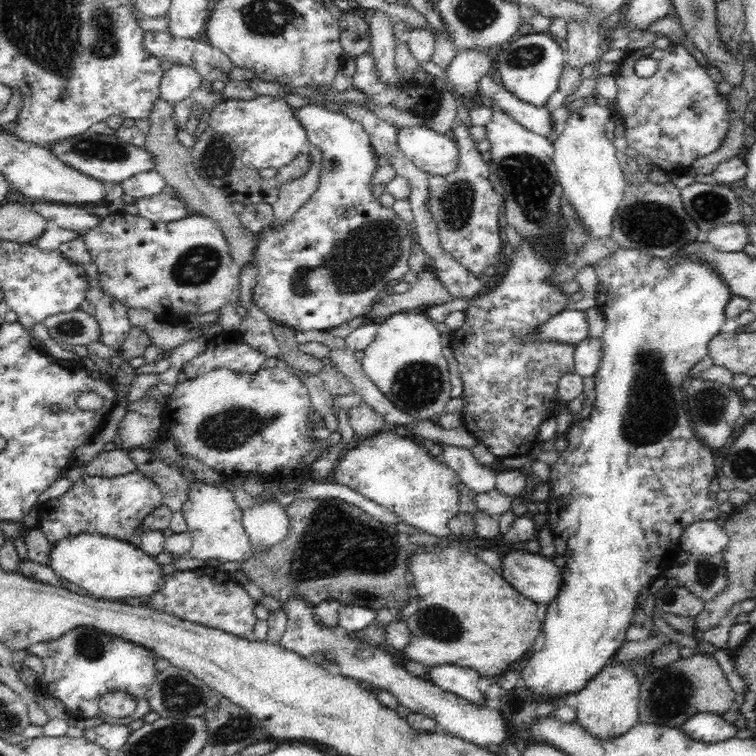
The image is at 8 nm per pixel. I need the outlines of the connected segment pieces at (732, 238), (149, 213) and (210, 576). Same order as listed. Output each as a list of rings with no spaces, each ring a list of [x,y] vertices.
[[[740,220],[716,225],[706,233],[706,236],[706,241],[722,252],[742,252],[748,243],[746,225]]]
[[[163,192],[148,198],[138,198],[135,205],[139,215],[152,222],[178,222],[190,214],[184,201]]]
[[[206,565],[194,570],[176,571],[166,575],[164,586],[153,596],[148,596],[144,607],[174,613],[186,621],[210,625],[227,633],[251,639],[256,616],[252,613],[256,602],[246,593],[234,577],[234,573],[222,571]]]

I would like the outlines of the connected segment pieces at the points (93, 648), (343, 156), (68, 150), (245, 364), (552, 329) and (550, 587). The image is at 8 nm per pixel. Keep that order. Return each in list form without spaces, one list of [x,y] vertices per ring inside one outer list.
[[[82,626],[72,628],[58,640],[34,644],[27,652],[38,656],[44,667],[44,678],[38,680],[38,692],[54,696],[63,702],[67,714],[72,718],[102,719],[100,697],[120,691],[128,692],[138,699],[136,710],[130,714],[130,720],[138,720],[151,713],[146,695],[159,672],[154,669],[157,657],[146,647],[106,634],[97,628]]]
[[[305,105],[301,108],[294,108],[297,112],[297,118],[302,122],[302,127],[306,129],[307,140],[310,145],[315,145],[322,150],[323,167],[319,171],[319,180],[317,189],[313,192],[308,200],[292,216],[286,220],[284,224],[278,224],[278,227],[272,228],[266,226],[266,232],[262,230],[261,239],[255,244],[255,260],[257,260],[258,276],[253,291],[253,300],[258,308],[274,320],[284,326],[292,328],[295,332],[300,330],[320,330],[329,331],[332,328],[348,322],[357,317],[364,317],[372,310],[372,306],[377,303],[378,294],[386,288],[388,282],[398,280],[400,276],[404,276],[410,268],[408,268],[408,256],[410,256],[410,248],[412,241],[410,238],[409,227],[402,218],[392,209],[392,207],[384,207],[378,198],[372,194],[372,176],[378,168],[377,156],[374,153],[373,145],[370,142],[368,134],[363,126],[355,120],[350,120],[343,114],[328,111],[321,106]]]
[[[88,130],[65,139],[50,140],[49,151],[67,166],[110,185],[114,182],[121,183],[132,175],[155,169],[152,155],[146,152],[146,149],[121,141],[112,132],[96,134]]]
[[[226,340],[226,344],[210,344],[199,356],[184,363],[182,371],[187,379],[202,376],[210,370],[226,369],[234,372],[254,374],[262,369],[267,357],[253,346],[242,342]]]
[[[566,310],[538,328],[529,340],[533,340],[534,344],[546,340],[562,340],[565,344],[578,345],[586,337],[589,337],[589,325],[585,312]]]
[[[526,550],[508,552],[502,558],[502,572],[513,588],[536,603],[549,603],[563,581],[560,568],[553,559]]]

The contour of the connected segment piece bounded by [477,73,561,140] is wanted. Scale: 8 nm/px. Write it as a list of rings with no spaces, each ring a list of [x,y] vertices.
[[[488,73],[478,80],[477,100],[483,96],[492,98],[494,107],[504,111],[512,120],[518,121],[522,127],[548,138],[559,128],[552,126],[550,111],[546,107],[538,108],[533,104],[520,100],[510,93],[498,81],[494,81]]]

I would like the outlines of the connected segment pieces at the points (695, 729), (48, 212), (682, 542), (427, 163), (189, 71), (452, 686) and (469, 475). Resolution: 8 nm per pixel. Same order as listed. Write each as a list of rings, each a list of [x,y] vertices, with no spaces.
[[[700,712],[690,716],[690,719],[679,728],[690,738],[707,743],[730,740],[736,736],[737,731],[736,725],[728,723],[722,715],[710,712]]]
[[[36,201],[33,210],[41,214],[47,221],[70,231],[71,235],[82,237],[88,230],[100,224],[102,218],[90,213],[88,207],[80,205],[60,205]]]
[[[714,520],[690,523],[679,540],[679,548],[692,555],[718,554],[726,548],[729,538]]]
[[[430,126],[400,127],[396,141],[406,158],[428,176],[447,175],[457,167],[459,152],[454,140]]]
[[[174,65],[162,74],[160,96],[162,100],[176,105],[180,100],[188,98],[200,87],[203,80],[200,73],[191,66]]]
[[[457,664],[436,665],[427,669],[425,677],[446,692],[487,707],[483,693],[478,689],[482,676],[472,668]]]
[[[442,445],[443,463],[460,477],[460,481],[475,493],[485,493],[494,489],[496,472],[490,466],[478,463],[472,448]]]

